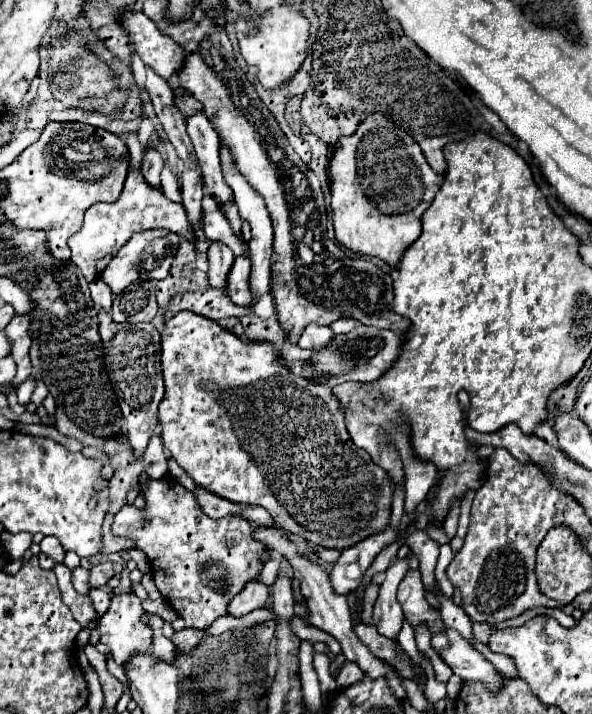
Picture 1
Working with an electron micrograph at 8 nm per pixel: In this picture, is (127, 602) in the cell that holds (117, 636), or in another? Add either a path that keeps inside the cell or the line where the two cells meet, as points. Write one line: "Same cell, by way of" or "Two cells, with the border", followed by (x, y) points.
Same cell, by way of (118, 636)

